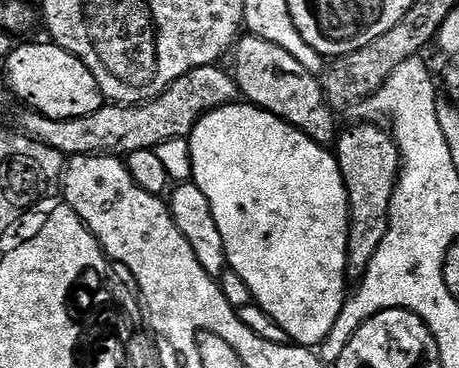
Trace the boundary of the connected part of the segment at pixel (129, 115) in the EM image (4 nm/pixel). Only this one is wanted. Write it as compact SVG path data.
M217 64L202 68L192 68L183 78L171 82L162 96L157 96L147 104L136 106L102 106L95 114L83 118L56 120L32 110L18 118L16 127L24 135L37 140L43 146L60 152L66 158L75 156L115 156L126 158L133 151L156 149L163 142L183 140L193 132L193 128L209 112L236 104L239 100L237 81Z

